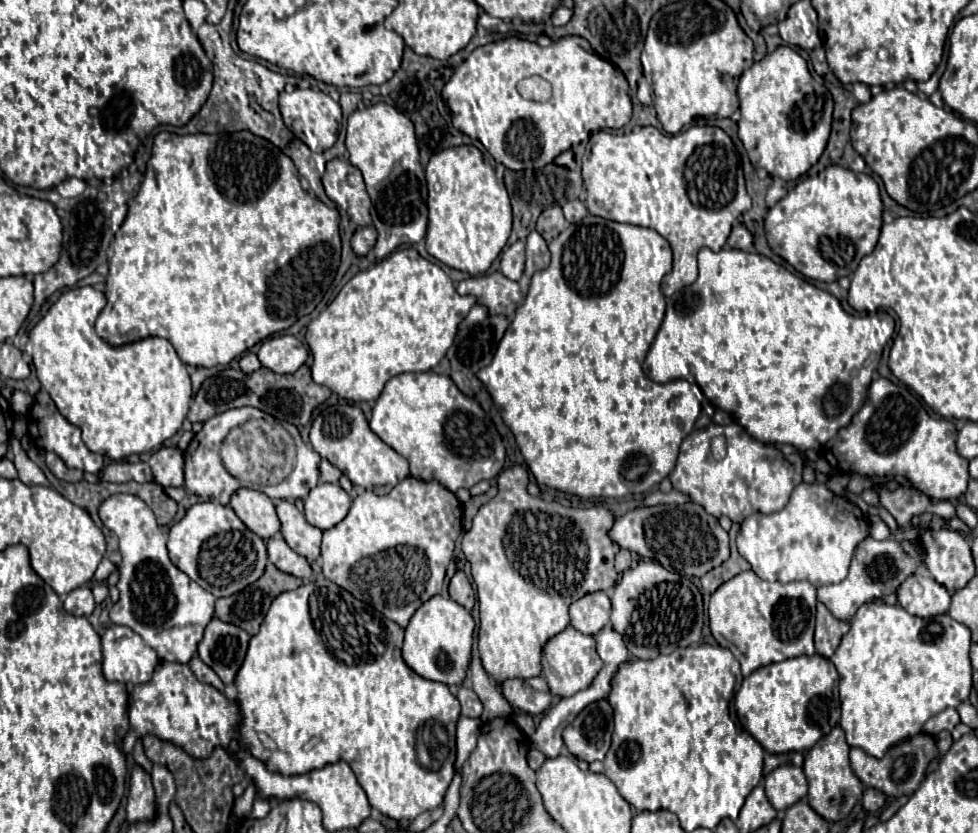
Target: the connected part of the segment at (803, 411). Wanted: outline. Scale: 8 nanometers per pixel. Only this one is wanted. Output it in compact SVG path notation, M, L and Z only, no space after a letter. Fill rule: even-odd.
M702 249L698 253L698 267L700 267L698 279L692 285L688 285L686 289L682 289L680 293L676 293L672 297L672 305L670 305L670 299L668 299L668 307L666 307L662 327L660 327L660 331L658 331L658 335L656 335L648 355L646 355L646 361L644 361L644 373L652 381L658 381L658 383L668 383L672 379L685 379L690 383L696 383L702 389L702 393L716 407L720 407L722 411L728 411L730 415L734 415L736 421L756 441L788 443L788 445L794 445L800 451L820 449L828 439L832 439L836 435L838 429L846 427L852 421L852 417L858 413L858 409L862 407L862 403L864 403L864 399L868 395L872 375L874 375L874 371L876 371L876 367L880 363L883 349L892 339L895 330L895 322L892 317L881 310L871 315L848 315L840 307L840 301L834 295L830 295L824 289L818 289L805 278L790 273L786 267L782 267L772 259L768 259L764 255L758 255L758 253L746 253L746 251L738 251L738 249L722 249L722 251L714 253L710 249Z

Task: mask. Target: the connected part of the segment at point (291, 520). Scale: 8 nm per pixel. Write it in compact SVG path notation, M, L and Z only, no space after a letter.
M276 501L276 511L282 523L282 535L286 543L302 557L308 559L308 563L314 563L320 557L320 543L322 543L322 531L314 525L310 525L304 515L296 509L290 501Z

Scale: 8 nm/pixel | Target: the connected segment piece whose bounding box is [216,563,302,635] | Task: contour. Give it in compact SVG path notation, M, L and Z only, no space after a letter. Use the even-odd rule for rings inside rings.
M268 563L266 567L266 573L254 583L254 585L248 585L244 591L236 593L236 595L230 595L230 597L222 597L222 599L216 599L216 617L226 621L226 623L234 623L238 627L242 627L244 631L248 631L250 635L258 633L274 597L278 597L278 593L286 593L290 589L298 589L302 585L302 581L298 577L292 577L292 575L286 575L282 571L278 571L272 563Z

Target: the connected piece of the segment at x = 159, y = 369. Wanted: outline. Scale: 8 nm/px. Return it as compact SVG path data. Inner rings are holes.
M94 287L70 289L62 293L28 337L32 341L32 363L36 367L38 381L52 397L58 411L82 429L82 441L90 451L102 453L112 461L120 461L130 455L156 451L166 439L174 437L182 429L192 399L192 383L186 365L166 339L148 337L122 347L112 347L100 339L94 331L94 323L104 305L104 293Z

